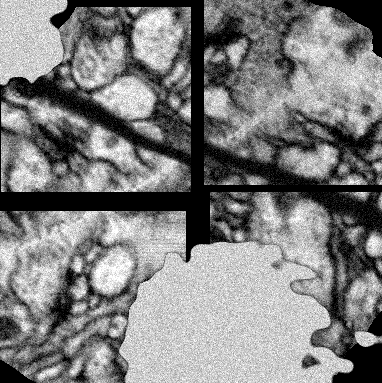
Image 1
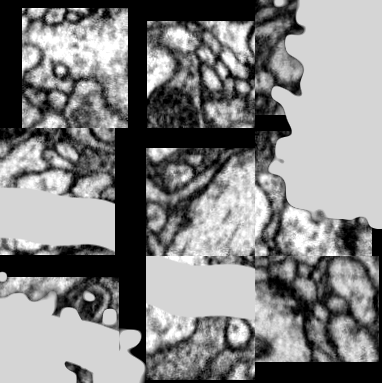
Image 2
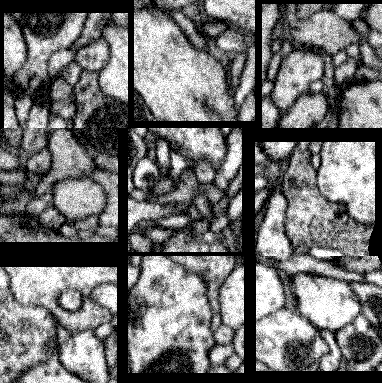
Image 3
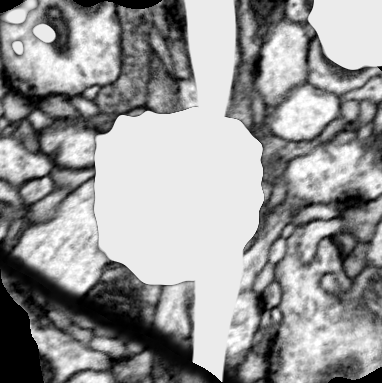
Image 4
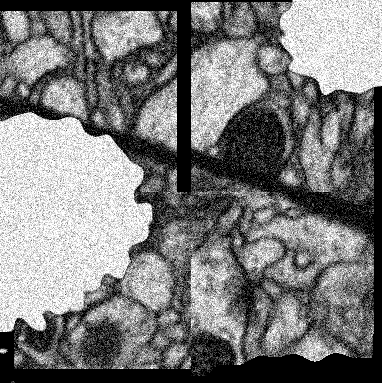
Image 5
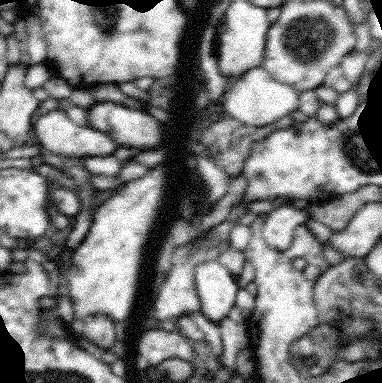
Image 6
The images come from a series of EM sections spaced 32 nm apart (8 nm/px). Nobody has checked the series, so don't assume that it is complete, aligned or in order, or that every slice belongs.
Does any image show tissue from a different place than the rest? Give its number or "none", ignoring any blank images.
none

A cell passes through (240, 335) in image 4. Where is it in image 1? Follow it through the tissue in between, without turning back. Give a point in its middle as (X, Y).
(109, 273)

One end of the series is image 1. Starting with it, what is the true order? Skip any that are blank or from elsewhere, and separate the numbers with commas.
1, 3, 5, 6, 2, 4

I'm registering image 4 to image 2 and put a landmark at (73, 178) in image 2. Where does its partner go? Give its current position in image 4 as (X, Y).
(235, 356)

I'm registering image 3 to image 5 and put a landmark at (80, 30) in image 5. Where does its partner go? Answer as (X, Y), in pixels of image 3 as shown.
(288, 11)

